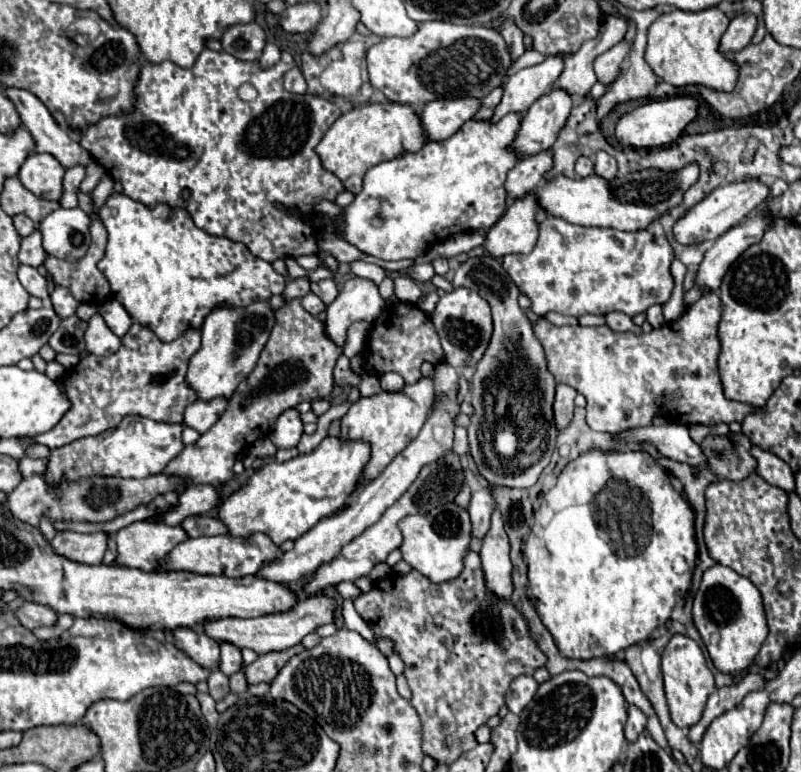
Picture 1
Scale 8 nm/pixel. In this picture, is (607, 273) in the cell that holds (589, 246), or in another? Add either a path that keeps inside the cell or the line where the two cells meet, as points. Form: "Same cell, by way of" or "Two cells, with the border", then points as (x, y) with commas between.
Same cell, by way of (600, 260)

